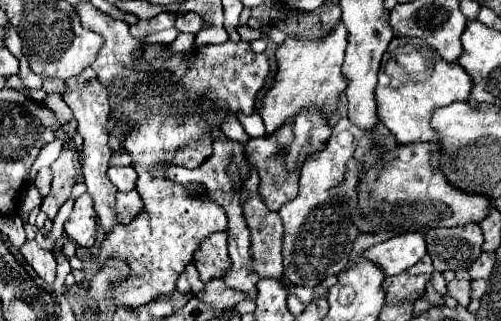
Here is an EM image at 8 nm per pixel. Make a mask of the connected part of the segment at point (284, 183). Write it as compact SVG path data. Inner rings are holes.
M267 157L267 163L259 163L257 175L261 179L259 183L259 195L265 201L265 207L269 211L279 211L281 205L293 201L297 195L297 179L299 173L287 173L285 165L275 157Z

